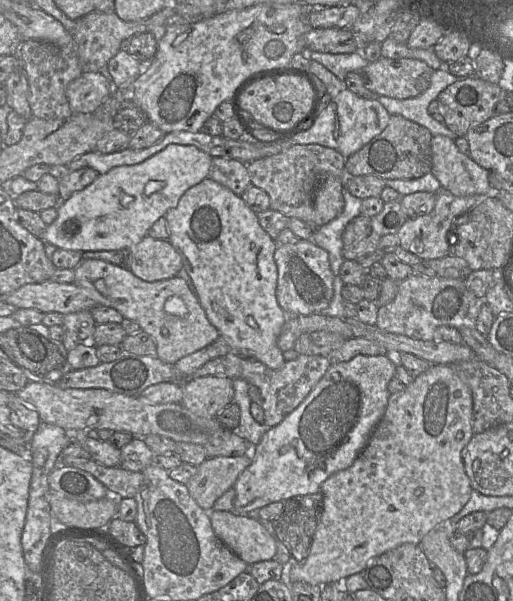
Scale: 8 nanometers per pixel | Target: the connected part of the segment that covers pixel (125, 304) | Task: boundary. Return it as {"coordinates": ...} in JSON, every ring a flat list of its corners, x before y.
{"coordinates":[[83,259,74,271,74,283,87,291,96,305,116,309,123,318,138,323,141,330,154,339,156,356,165,363,174,365,220,336,217,328,209,322,190,285,179,276,146,282,128,269,98,259]]}

